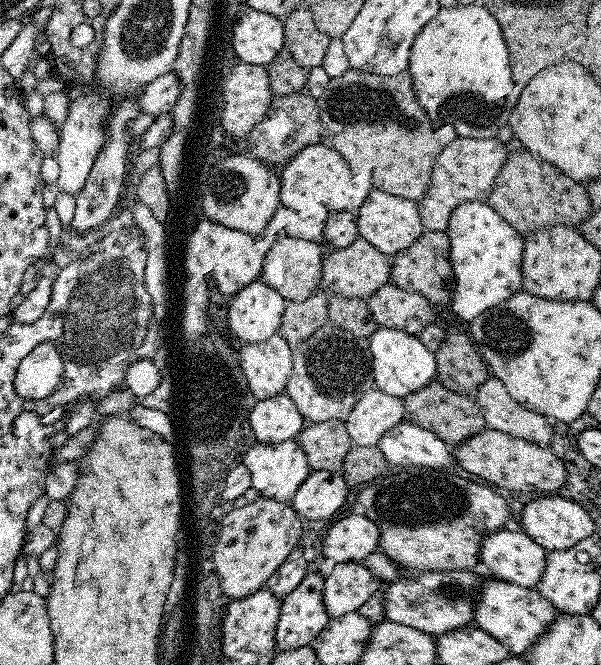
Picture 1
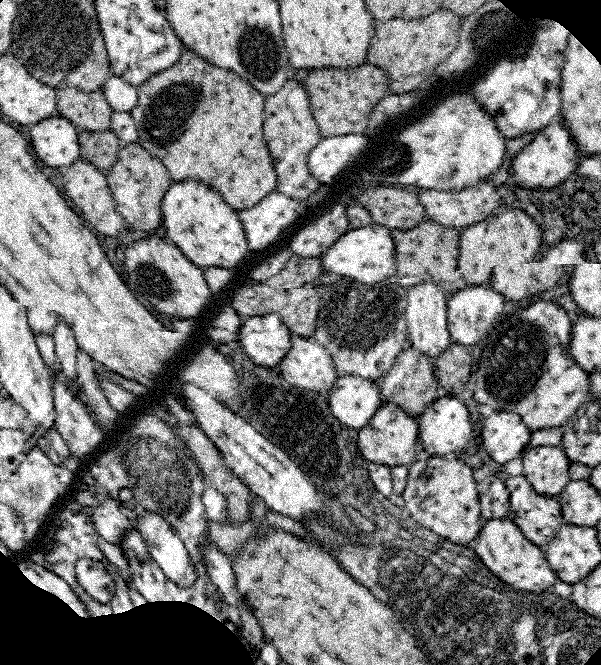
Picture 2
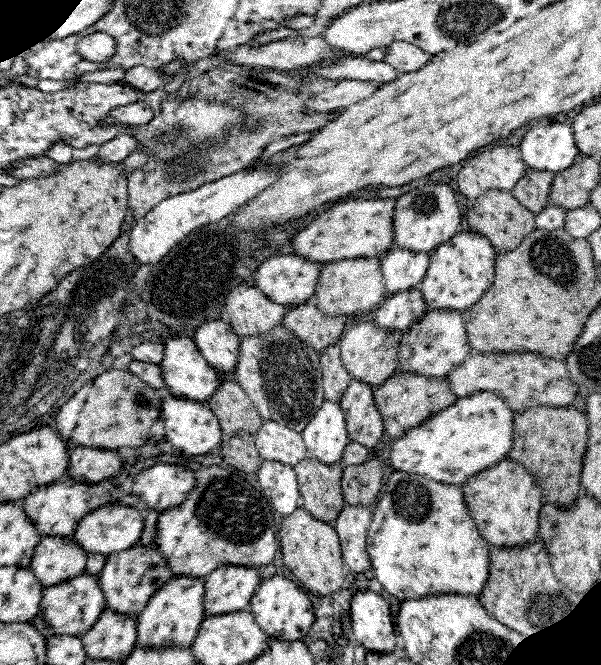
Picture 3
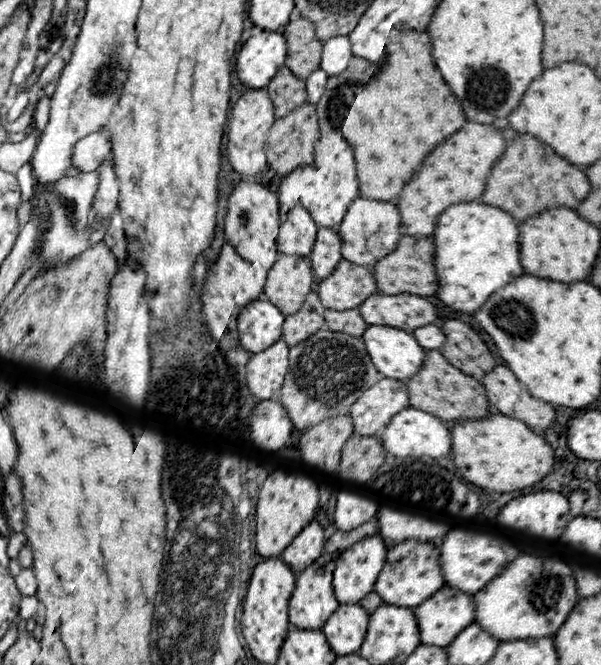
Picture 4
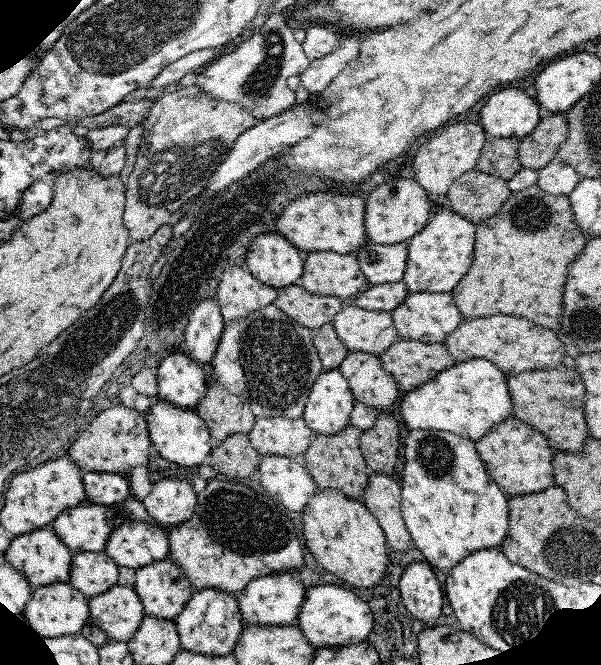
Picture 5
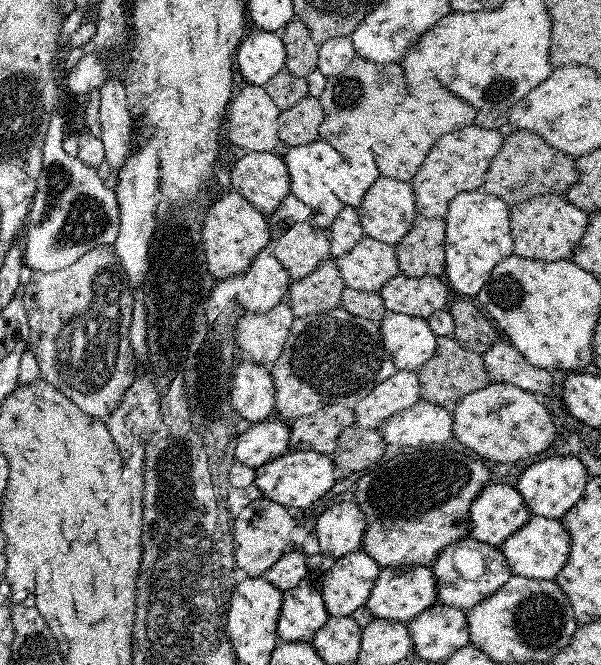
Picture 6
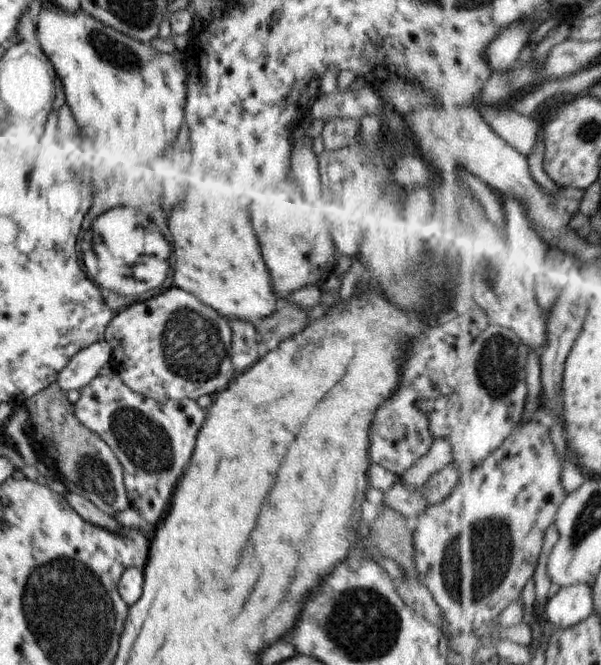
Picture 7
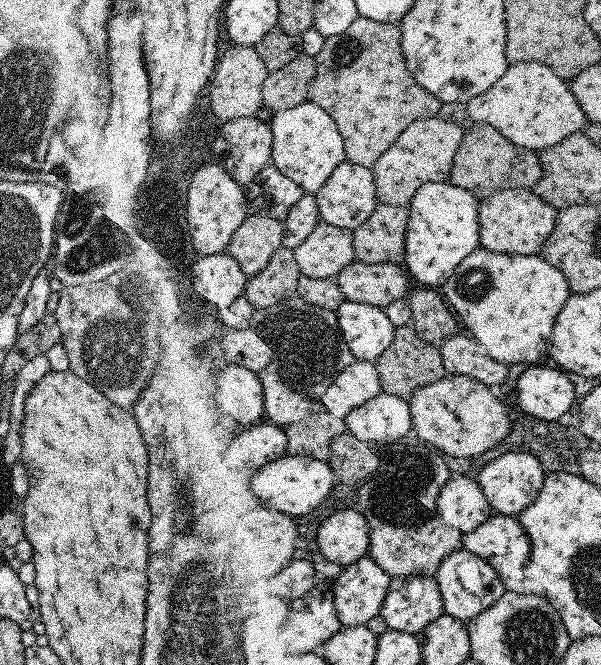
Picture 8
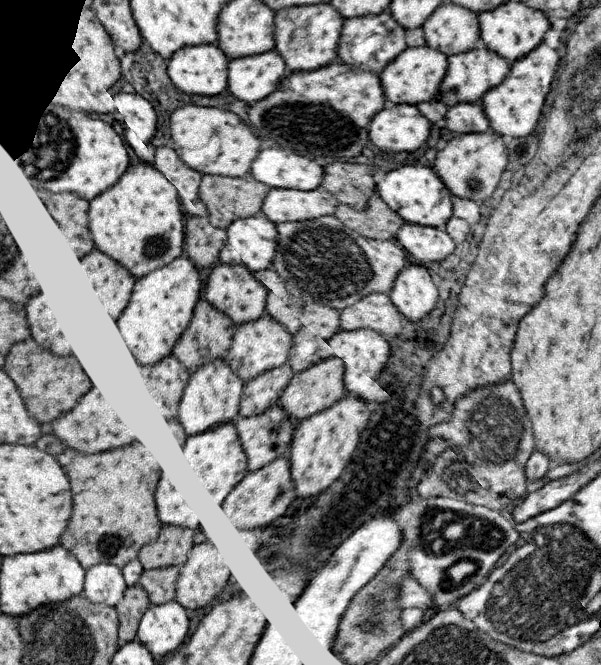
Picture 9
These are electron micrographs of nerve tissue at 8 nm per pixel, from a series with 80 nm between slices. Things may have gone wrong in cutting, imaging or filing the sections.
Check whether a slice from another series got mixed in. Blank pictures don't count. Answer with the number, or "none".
7

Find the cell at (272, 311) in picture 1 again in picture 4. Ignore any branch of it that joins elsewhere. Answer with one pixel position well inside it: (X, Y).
(262, 325)

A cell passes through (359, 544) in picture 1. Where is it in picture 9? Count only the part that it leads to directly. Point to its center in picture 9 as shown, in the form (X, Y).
(398, 127)

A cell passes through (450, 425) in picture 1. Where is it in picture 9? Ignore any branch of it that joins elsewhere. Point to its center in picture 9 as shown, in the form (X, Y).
(229, 198)

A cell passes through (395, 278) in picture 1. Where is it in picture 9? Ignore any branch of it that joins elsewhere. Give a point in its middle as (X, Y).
(208, 335)

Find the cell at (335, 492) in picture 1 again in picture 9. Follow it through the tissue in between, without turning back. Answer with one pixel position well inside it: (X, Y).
(417, 194)

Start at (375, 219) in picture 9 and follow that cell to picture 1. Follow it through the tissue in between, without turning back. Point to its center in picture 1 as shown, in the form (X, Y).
(326, 445)

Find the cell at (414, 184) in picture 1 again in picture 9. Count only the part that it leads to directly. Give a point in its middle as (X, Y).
(114, 516)

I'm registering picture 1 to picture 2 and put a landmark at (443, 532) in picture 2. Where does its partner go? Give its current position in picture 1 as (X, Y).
(223, 566)

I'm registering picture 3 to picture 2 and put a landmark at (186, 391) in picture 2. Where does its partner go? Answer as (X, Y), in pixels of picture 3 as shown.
(239, 192)

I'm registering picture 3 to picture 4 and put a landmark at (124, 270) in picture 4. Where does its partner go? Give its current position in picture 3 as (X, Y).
(306, 139)

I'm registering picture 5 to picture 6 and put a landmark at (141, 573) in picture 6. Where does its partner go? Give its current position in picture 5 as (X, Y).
(4, 378)

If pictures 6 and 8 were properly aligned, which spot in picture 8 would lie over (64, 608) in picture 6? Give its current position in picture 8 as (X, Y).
(72, 646)

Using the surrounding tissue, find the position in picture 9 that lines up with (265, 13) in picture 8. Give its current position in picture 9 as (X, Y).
(150, 620)

